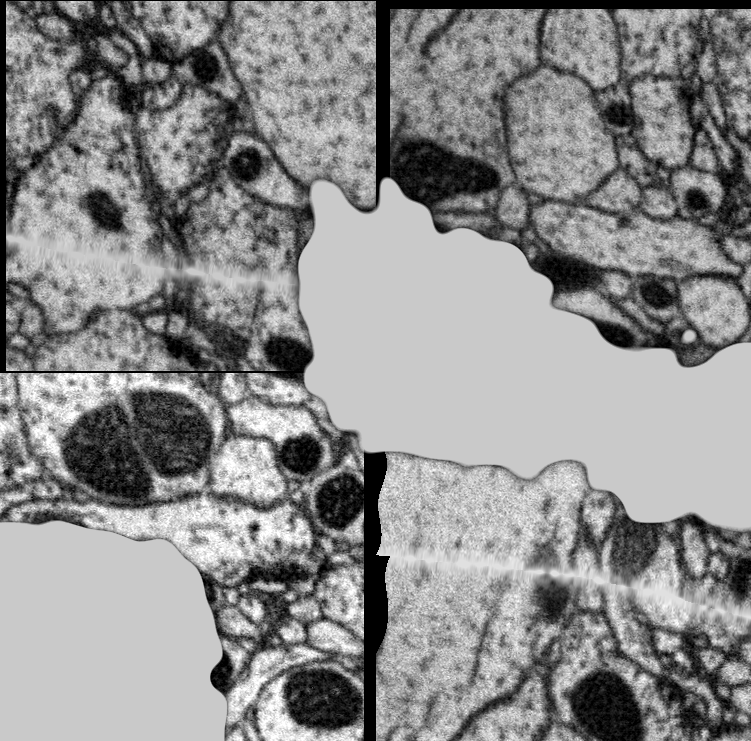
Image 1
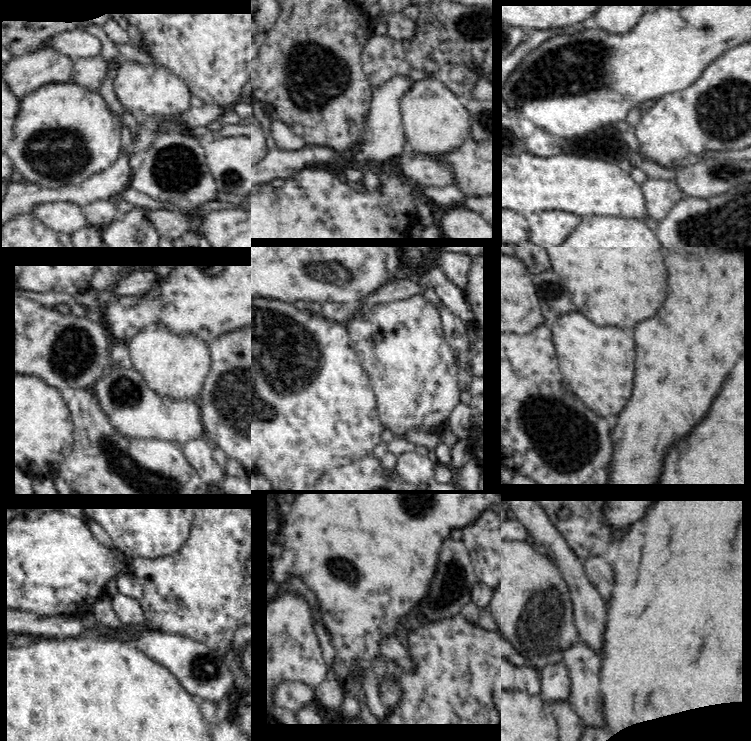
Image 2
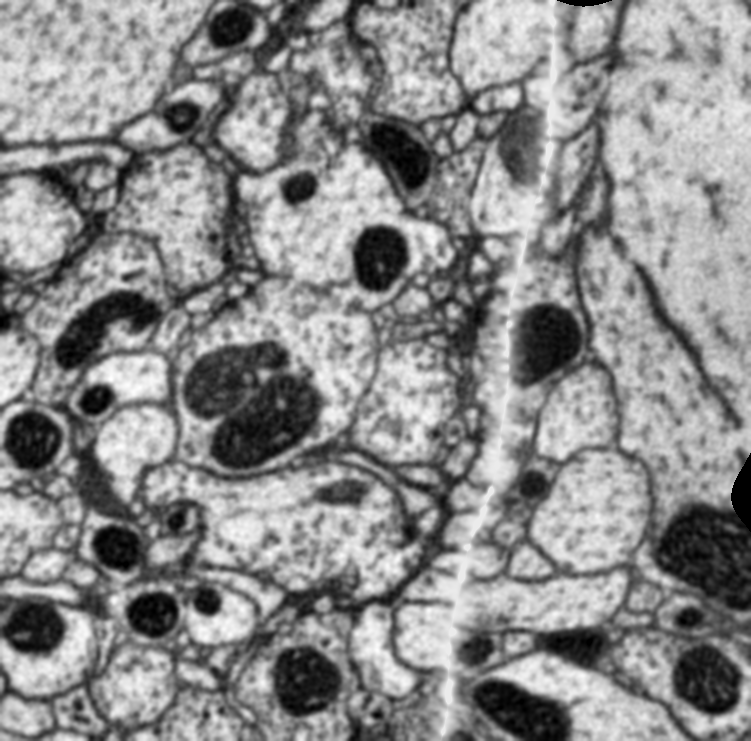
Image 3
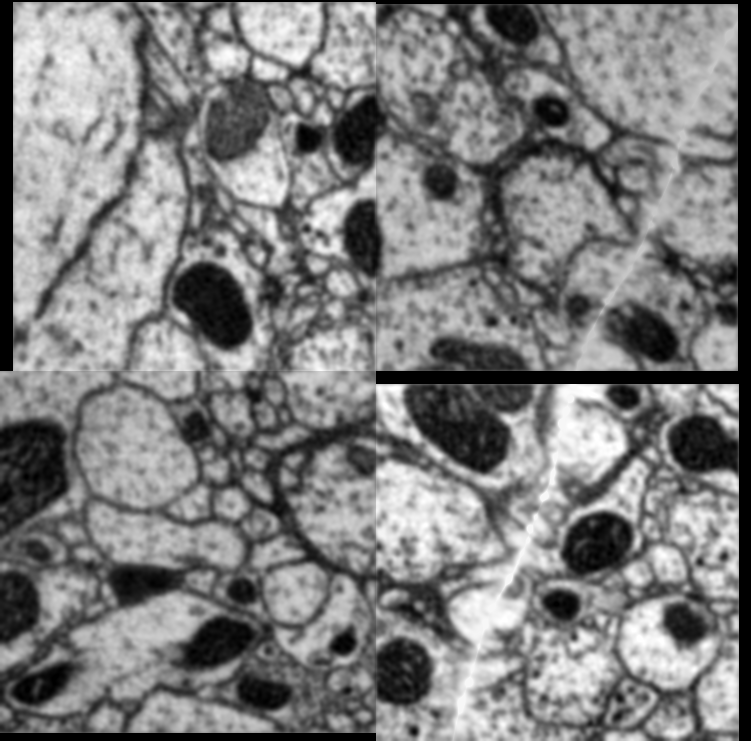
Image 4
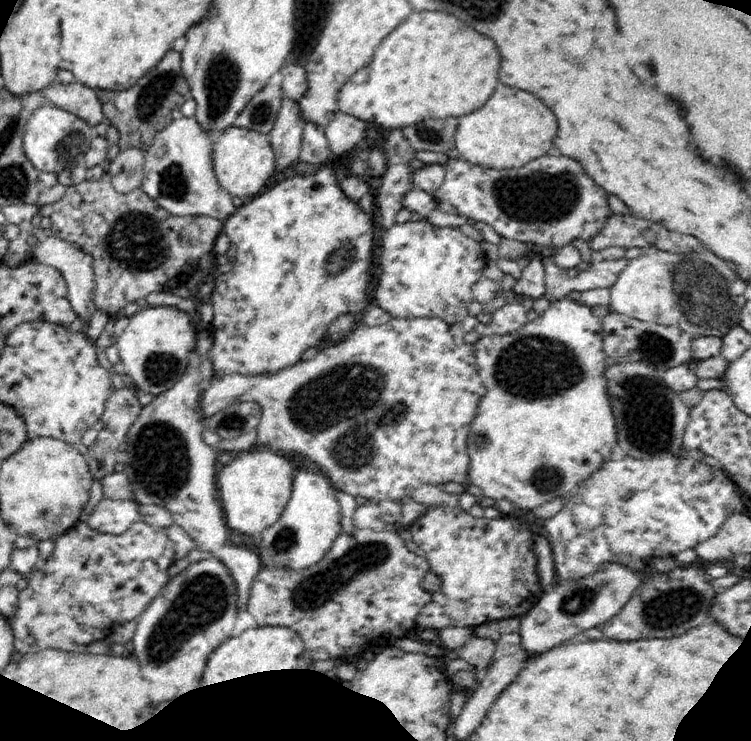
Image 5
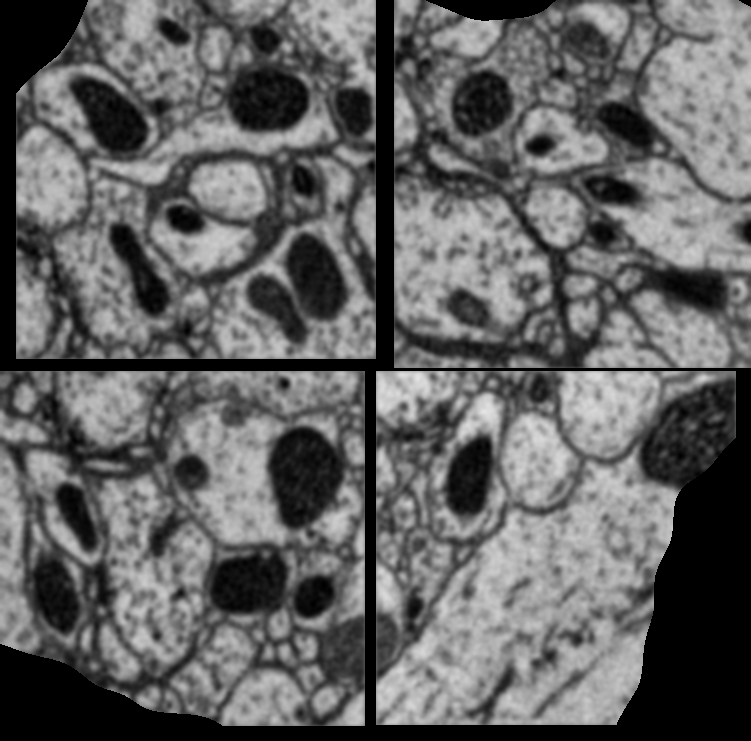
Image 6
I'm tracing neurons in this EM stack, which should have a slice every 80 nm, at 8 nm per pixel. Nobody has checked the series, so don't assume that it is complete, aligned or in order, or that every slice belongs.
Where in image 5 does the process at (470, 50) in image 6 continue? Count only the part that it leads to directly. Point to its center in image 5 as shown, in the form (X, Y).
(76, 265)

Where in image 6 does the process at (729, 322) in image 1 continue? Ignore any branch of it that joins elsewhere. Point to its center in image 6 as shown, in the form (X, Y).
(557, 214)

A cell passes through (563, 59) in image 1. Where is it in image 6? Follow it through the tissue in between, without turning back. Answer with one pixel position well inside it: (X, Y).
(539, 466)

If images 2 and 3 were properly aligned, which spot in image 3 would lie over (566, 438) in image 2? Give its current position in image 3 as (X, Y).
(553, 335)

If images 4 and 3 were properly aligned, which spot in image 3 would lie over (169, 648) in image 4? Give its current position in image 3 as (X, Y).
(539, 708)

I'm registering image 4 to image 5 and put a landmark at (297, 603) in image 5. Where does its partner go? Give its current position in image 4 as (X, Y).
(670, 349)

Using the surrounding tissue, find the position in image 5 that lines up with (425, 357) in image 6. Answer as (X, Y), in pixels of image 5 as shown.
(396, 287)

